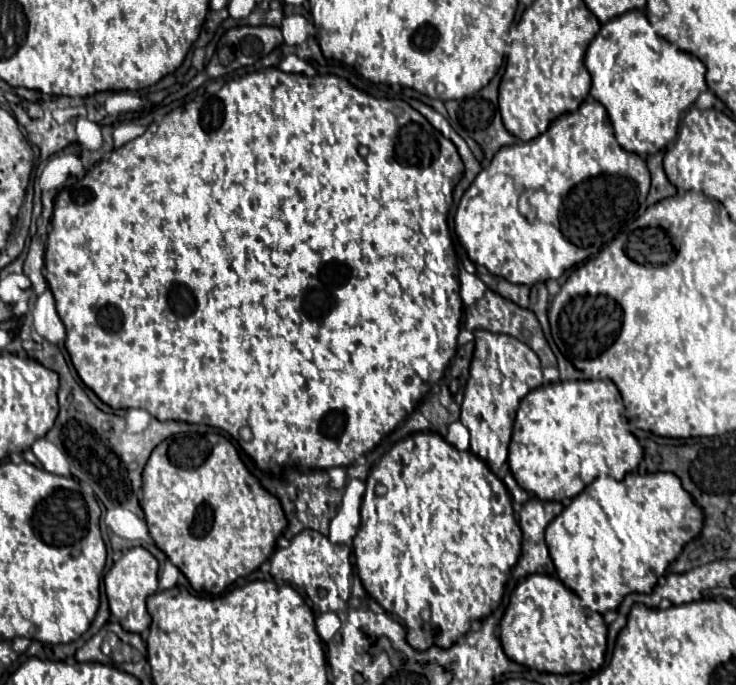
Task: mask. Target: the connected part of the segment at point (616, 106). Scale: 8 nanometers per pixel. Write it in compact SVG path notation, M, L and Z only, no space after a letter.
M631 10L631 12L615 18L613 20L615 30L611 26L607 30L607 24L603 24L601 32L593 38L593 42L587 48L585 66L593 78L591 96L605 106L605 110L611 118L617 142L625 150L635 152L641 158L645 158L649 154L657 154L659 150L667 148L677 138L677 130L679 130L683 112L695 104L697 96L707 90L707 84L705 84L703 62L697 56L677 50L673 44L663 40L653 30L647 16L641 16L641 14L643 12L639 12L639 10Z

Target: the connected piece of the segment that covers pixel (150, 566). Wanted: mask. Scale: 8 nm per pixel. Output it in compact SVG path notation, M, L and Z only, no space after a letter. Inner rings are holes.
M131 548L127 550L121 560L113 564L113 568L105 576L105 592L109 598L109 608L111 614L115 614L121 622L121 626L129 632L145 632L151 626L151 614L147 612L147 598L157 592L157 568L159 562L157 558L147 550L147 548Z

